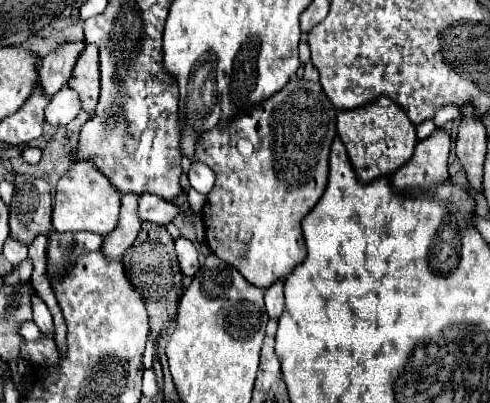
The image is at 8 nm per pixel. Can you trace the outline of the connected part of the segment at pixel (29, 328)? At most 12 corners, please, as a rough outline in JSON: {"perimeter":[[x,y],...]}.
{"perimeter":[[34,321],[18,325],[18,335],[32,341],[42,335]]}

